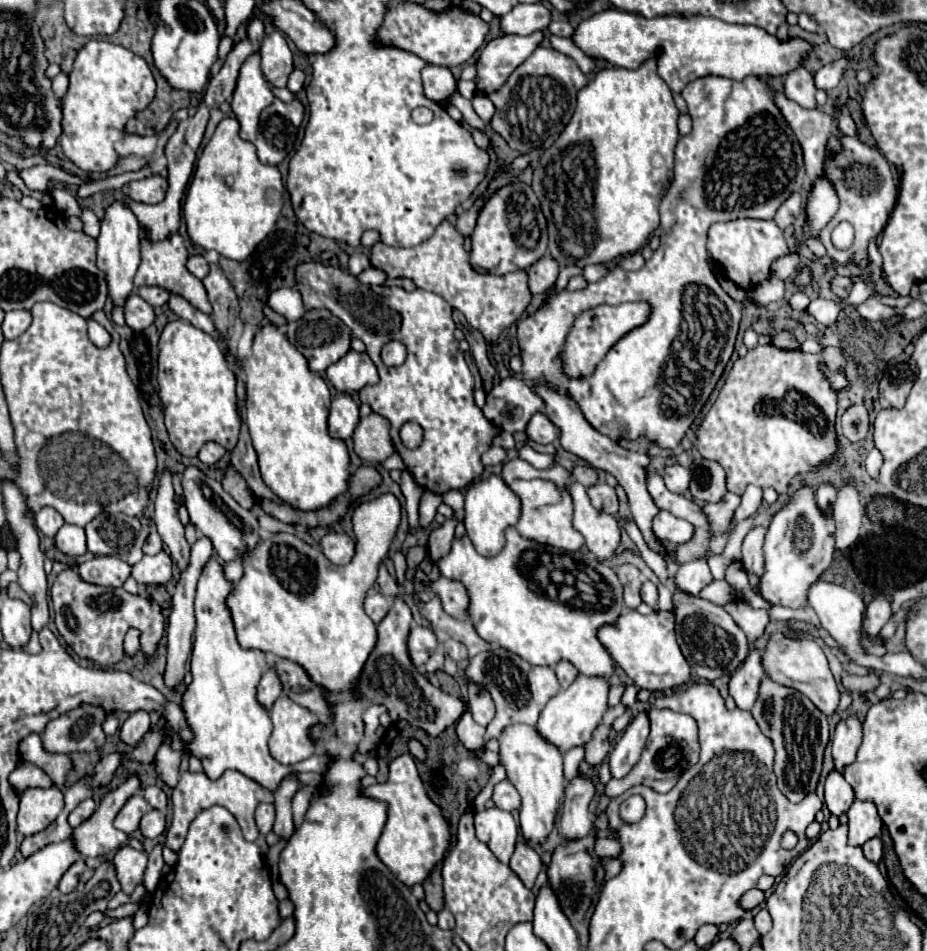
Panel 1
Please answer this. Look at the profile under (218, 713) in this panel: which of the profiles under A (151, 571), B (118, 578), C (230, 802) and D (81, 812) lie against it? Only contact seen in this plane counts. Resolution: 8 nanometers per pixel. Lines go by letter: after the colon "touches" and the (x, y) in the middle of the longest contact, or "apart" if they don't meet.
A: apart
B: apart
C: touches (241, 773)
D: apart

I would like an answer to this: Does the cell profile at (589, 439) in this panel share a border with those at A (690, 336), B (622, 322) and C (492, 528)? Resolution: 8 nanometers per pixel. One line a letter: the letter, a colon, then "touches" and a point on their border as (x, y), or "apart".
A: touches (589, 421)
B: apart
C: apart

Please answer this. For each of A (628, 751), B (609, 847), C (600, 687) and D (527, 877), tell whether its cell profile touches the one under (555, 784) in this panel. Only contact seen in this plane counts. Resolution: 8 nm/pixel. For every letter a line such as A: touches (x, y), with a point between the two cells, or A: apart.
A: apart
B: apart
C: touches (548, 740)
D: touches (527, 841)

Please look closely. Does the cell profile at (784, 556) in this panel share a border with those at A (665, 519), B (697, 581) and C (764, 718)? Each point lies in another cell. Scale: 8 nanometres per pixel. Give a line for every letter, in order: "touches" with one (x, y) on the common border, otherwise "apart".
A: apart
B: apart
C: apart

